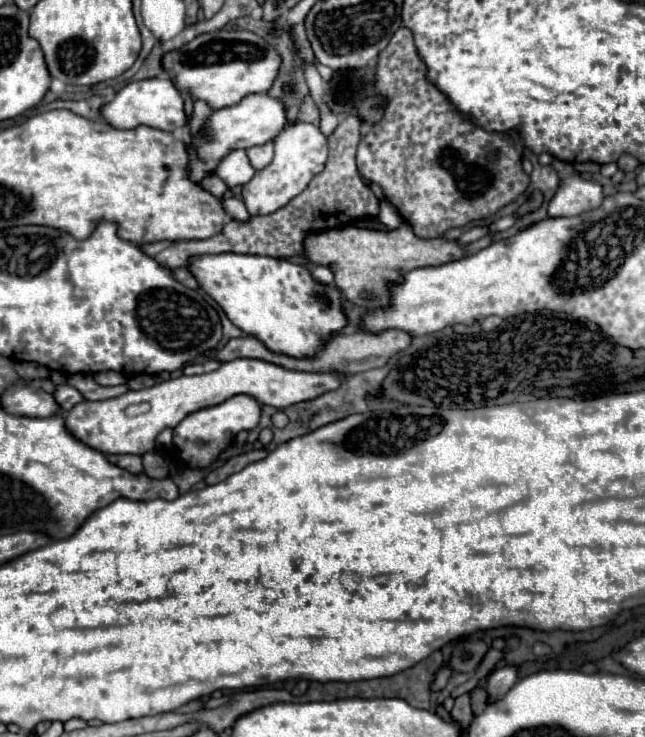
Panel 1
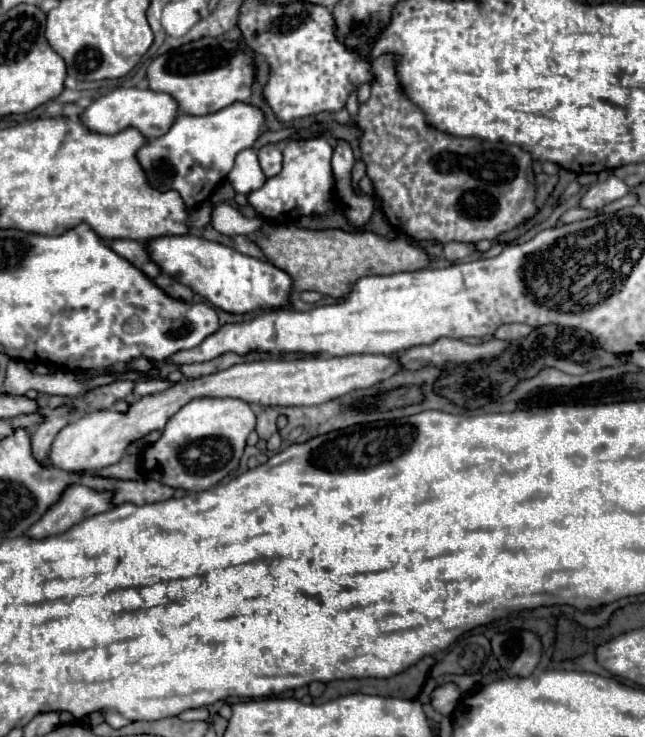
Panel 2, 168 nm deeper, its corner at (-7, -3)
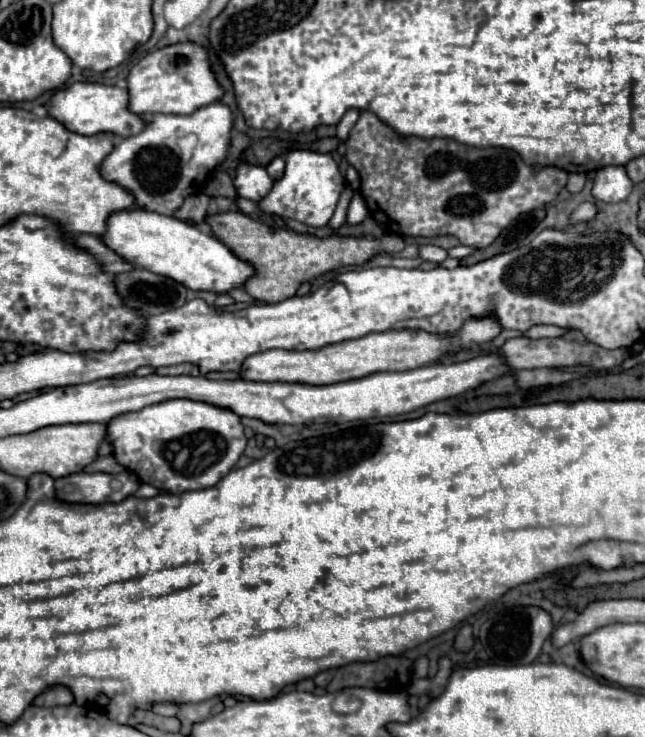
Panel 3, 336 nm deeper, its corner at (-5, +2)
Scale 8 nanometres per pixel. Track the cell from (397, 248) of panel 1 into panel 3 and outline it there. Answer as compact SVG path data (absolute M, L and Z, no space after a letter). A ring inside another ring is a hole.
M218 213L208 215L208 225L214 235L226 243L240 259L250 261L256 267L256 277L248 279L246 291L266 303L280 303L296 295L302 283L310 283L316 277L336 271L348 265L364 265L368 259L380 253L400 253L404 241L398 235L384 237L316 237L308 233L290 231L284 227L270 227L260 219L244 213Z

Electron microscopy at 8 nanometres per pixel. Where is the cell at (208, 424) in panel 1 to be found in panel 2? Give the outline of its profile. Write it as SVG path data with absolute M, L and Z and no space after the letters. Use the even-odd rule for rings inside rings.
M196 398L162 428L160 438L142 452L144 478L160 480L170 488L202 492L214 488L232 470L246 448L246 438L256 426L254 410L244 400L234 398Z

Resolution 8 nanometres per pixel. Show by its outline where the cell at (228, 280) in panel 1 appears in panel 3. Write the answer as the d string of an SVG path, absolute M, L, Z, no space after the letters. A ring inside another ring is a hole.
M132 209L114 213L108 219L108 229L102 239L132 265L166 275L192 291L228 293L232 289L244 287L246 281L256 275L256 269L248 261L236 257L234 251L216 237L202 233L192 223L168 215L154 215L152 211Z

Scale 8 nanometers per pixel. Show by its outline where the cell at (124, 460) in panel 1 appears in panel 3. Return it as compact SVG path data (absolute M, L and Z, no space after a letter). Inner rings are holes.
M106 455L106 457L98 457L90 467L86 467L86 473L118 473L124 467L116 461L114 455Z

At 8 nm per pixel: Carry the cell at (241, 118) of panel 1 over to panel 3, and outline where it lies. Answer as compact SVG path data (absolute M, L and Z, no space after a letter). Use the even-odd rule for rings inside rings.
M220 101L194 111L194 115L152 115L150 125L142 133L126 137L114 147L114 151L104 159L100 173L106 179L120 183L124 189L134 193L140 209L162 215L174 215L188 195L202 191L210 171L226 159L232 143L232 125L234 125L232 109Z

